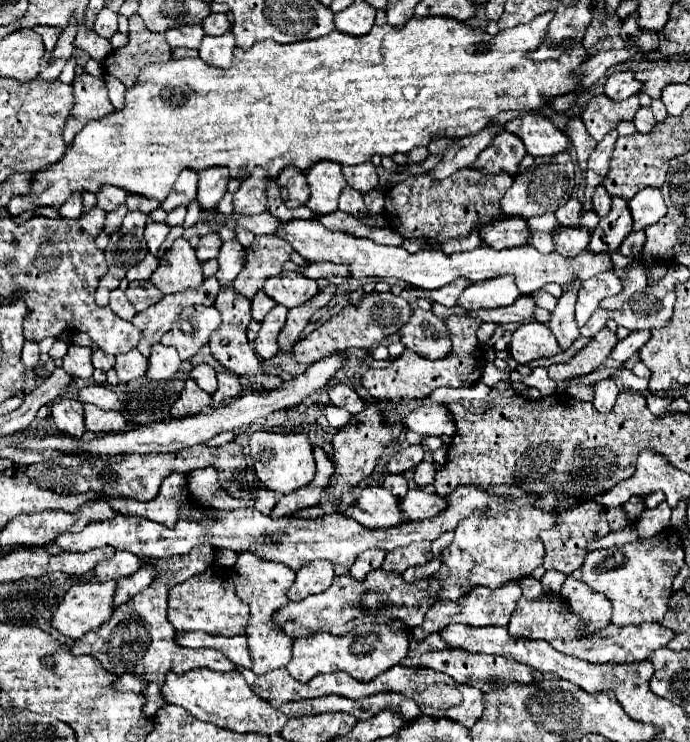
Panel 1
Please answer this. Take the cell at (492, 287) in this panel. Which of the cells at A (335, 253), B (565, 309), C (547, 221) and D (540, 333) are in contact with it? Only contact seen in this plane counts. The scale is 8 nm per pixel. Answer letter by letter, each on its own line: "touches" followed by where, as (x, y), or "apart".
A: touches (499, 276)
B: apart
C: apart
D: apart

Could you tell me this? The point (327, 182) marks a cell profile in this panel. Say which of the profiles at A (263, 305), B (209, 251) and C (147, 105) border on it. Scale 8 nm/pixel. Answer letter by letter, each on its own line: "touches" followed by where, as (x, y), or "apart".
A: apart
B: apart
C: touches (326, 160)

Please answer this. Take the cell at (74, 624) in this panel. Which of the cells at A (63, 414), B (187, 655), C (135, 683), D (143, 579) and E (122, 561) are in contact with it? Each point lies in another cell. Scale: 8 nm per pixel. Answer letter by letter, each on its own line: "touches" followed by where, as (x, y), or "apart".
A: apart
B: touches (98, 627)
C: apart
D: touches (114, 594)
E: touches (105, 580)

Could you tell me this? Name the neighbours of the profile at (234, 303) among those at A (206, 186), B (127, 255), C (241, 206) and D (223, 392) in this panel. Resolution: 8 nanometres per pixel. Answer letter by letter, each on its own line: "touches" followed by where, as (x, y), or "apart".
A: apart
B: apart
C: apart
D: touches (235, 375)

